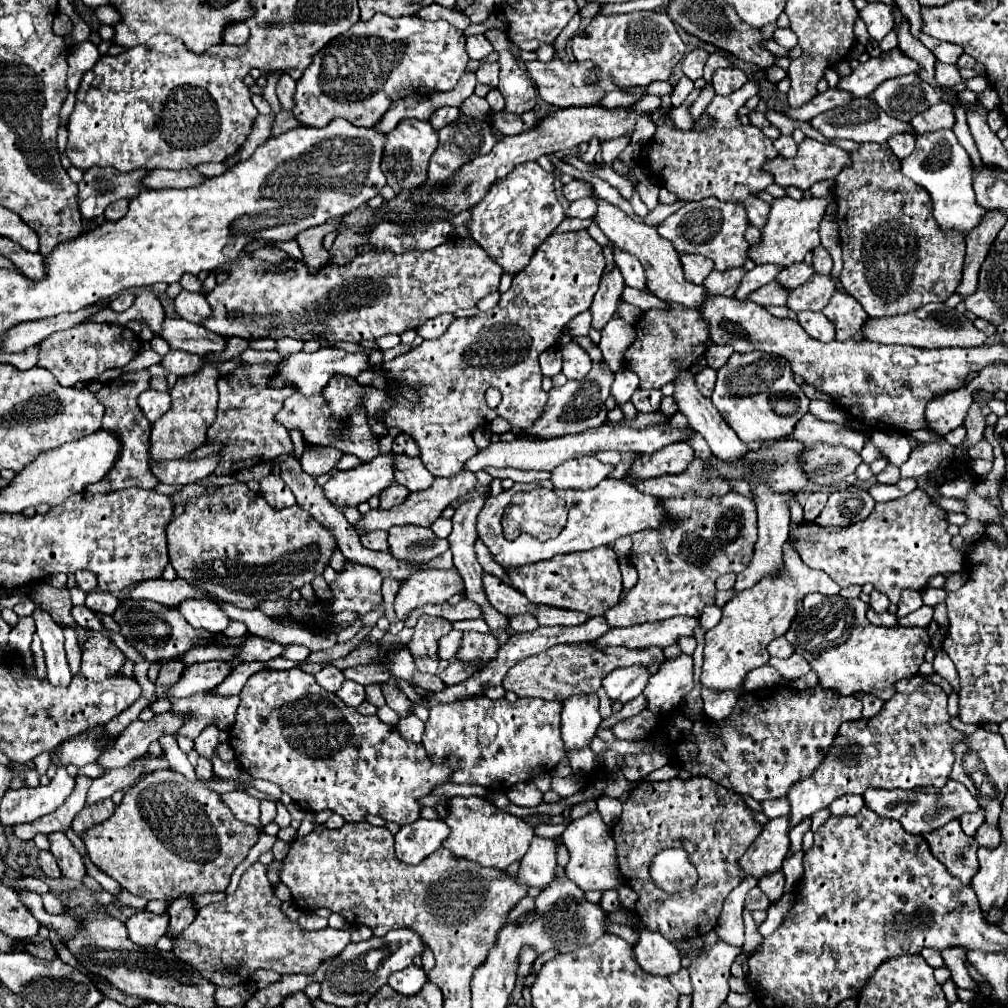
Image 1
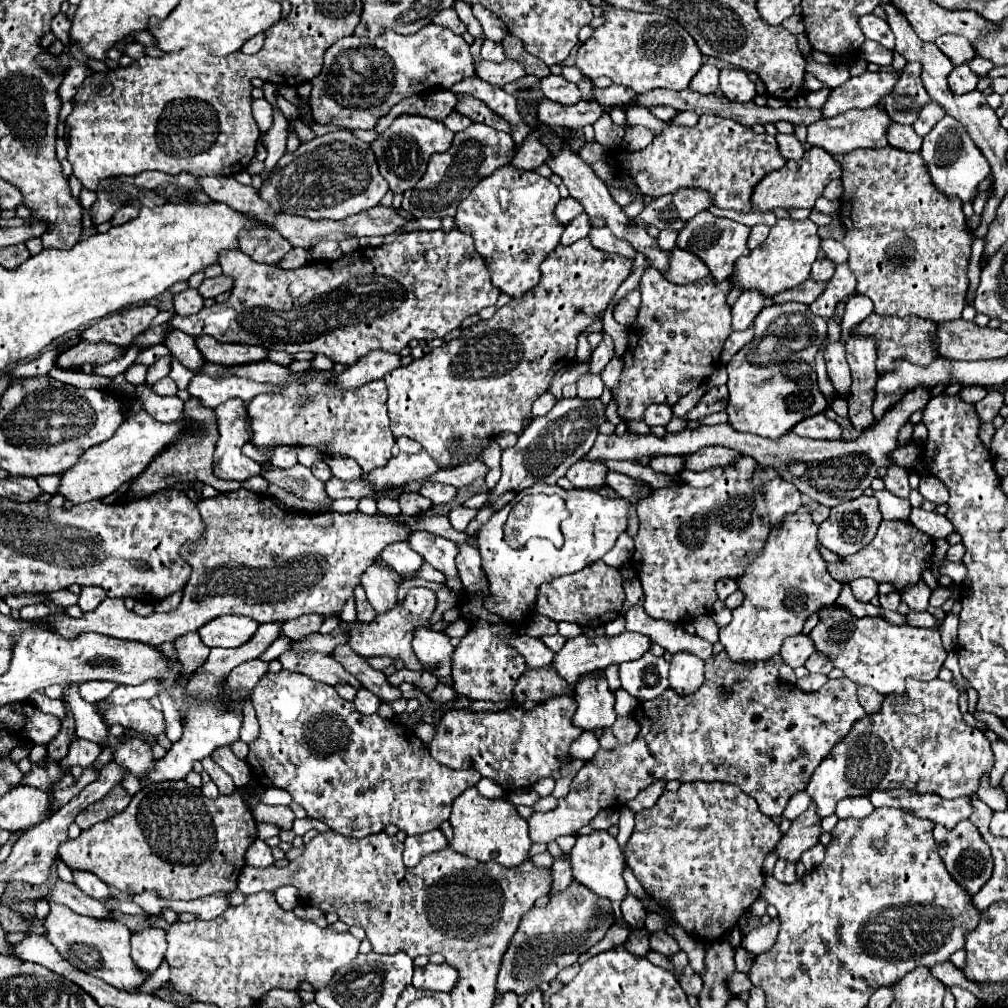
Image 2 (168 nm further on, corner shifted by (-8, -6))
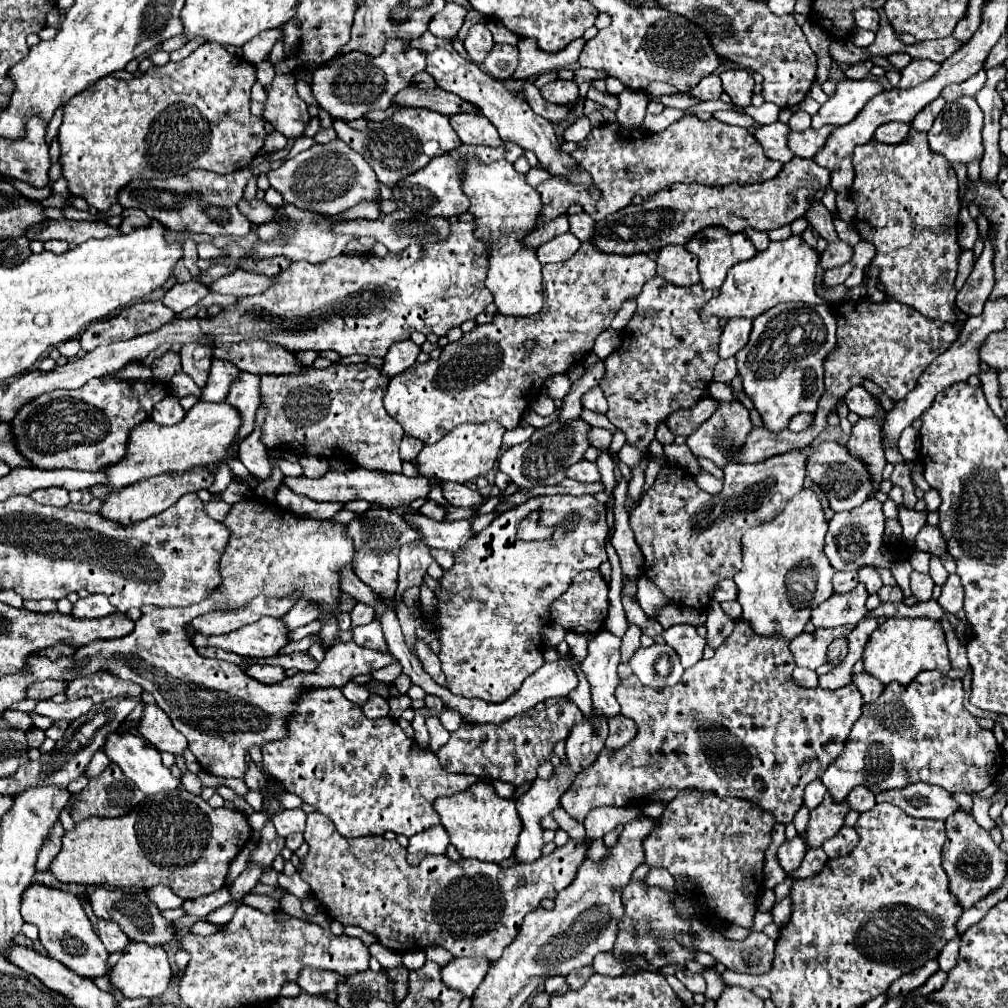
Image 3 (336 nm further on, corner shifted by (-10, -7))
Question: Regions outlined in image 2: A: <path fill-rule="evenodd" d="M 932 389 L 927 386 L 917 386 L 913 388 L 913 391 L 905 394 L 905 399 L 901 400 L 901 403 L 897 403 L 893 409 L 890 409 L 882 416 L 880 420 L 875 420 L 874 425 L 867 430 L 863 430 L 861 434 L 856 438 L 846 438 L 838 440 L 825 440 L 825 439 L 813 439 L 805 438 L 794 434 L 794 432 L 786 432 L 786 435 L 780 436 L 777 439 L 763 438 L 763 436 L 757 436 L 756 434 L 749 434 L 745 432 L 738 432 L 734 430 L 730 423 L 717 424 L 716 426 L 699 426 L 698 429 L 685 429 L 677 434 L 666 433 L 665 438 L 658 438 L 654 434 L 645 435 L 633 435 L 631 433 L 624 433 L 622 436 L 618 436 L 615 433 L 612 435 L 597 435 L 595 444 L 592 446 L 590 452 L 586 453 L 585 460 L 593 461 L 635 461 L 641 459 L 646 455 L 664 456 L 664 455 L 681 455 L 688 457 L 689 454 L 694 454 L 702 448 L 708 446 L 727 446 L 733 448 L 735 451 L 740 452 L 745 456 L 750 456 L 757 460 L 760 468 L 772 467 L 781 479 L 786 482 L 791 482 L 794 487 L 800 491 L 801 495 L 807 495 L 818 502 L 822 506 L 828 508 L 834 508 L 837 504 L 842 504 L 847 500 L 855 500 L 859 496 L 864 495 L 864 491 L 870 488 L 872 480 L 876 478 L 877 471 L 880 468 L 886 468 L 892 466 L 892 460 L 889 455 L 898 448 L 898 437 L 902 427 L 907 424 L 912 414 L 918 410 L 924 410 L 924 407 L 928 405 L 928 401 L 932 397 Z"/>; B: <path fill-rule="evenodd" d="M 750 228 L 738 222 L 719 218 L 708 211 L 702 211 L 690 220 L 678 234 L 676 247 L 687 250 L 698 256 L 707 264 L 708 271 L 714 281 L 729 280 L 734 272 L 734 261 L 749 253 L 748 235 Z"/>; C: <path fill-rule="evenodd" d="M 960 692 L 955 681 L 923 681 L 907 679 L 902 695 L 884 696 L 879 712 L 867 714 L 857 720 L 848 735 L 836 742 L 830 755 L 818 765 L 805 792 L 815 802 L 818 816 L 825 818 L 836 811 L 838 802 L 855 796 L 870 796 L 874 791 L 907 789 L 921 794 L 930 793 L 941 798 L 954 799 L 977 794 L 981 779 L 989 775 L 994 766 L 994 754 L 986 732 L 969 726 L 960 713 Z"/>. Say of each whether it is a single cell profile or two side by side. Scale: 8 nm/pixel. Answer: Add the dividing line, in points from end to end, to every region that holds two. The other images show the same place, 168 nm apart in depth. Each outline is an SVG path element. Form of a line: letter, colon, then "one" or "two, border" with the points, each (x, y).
A: one
B: one
C: one

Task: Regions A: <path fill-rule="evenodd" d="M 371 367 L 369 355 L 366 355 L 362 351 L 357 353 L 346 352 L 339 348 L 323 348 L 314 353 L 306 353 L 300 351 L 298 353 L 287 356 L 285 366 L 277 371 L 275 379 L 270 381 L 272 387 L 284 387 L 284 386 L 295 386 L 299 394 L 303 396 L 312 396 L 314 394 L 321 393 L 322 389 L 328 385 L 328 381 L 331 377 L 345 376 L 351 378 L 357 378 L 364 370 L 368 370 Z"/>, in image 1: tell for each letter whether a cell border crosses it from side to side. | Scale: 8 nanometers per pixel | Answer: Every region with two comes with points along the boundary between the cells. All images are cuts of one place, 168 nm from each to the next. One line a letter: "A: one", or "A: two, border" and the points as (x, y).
A: one

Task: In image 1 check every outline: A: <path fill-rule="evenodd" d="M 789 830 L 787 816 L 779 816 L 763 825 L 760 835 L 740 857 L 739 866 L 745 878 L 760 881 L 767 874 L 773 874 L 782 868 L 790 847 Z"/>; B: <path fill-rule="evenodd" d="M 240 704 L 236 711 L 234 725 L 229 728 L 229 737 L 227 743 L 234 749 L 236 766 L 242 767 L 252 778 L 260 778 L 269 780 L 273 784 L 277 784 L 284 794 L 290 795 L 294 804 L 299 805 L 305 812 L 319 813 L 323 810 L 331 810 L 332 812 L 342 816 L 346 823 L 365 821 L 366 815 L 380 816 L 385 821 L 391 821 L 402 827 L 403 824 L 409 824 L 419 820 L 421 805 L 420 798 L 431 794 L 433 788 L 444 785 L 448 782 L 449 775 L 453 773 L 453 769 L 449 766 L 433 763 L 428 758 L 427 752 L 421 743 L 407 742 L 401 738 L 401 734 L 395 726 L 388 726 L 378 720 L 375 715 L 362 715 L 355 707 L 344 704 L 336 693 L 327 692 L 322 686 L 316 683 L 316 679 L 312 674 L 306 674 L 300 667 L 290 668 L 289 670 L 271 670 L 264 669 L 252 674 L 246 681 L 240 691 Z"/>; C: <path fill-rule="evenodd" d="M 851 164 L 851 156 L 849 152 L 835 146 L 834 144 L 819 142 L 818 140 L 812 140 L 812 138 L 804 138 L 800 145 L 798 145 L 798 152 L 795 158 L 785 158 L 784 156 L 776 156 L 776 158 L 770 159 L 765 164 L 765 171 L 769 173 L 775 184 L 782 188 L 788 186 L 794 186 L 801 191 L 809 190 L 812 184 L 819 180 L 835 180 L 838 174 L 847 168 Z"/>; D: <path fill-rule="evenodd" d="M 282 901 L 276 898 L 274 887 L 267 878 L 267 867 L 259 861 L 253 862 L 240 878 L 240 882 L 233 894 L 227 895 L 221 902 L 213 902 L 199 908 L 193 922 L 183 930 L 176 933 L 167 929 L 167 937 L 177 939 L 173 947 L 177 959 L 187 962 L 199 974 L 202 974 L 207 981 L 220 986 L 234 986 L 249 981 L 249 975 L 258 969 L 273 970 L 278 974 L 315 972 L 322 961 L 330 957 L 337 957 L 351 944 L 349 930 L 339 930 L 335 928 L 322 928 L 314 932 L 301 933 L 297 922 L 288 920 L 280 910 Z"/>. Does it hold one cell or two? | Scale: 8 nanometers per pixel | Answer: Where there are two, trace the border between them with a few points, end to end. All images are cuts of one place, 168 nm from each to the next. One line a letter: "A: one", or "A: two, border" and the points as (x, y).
A: one
B: one
C: one
D: one

